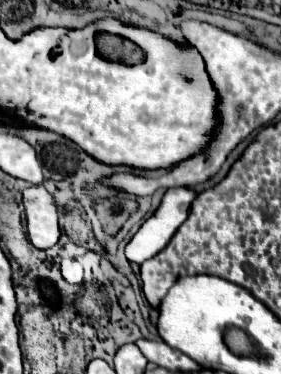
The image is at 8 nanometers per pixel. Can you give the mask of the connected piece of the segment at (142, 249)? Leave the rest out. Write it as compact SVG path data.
M185 186L168 189L155 214L143 222L139 232L127 244L127 260L143 264L145 260L161 252L169 244L169 238L177 232L181 222L185 222L195 196L197 192Z

